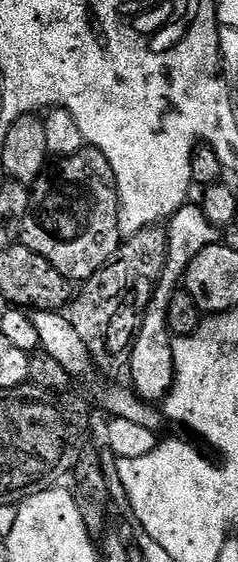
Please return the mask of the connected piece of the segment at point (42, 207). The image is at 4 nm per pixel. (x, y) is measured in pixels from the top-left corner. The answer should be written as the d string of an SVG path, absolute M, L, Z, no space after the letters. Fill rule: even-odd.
M85 148L80 154L58 159L55 171L44 173L31 190L31 207L23 225L22 245L28 246L37 256L45 256L57 272L61 272L72 283L82 284L92 278L102 266L114 258L125 238L119 227L119 188L115 179L112 159L94 148Z

